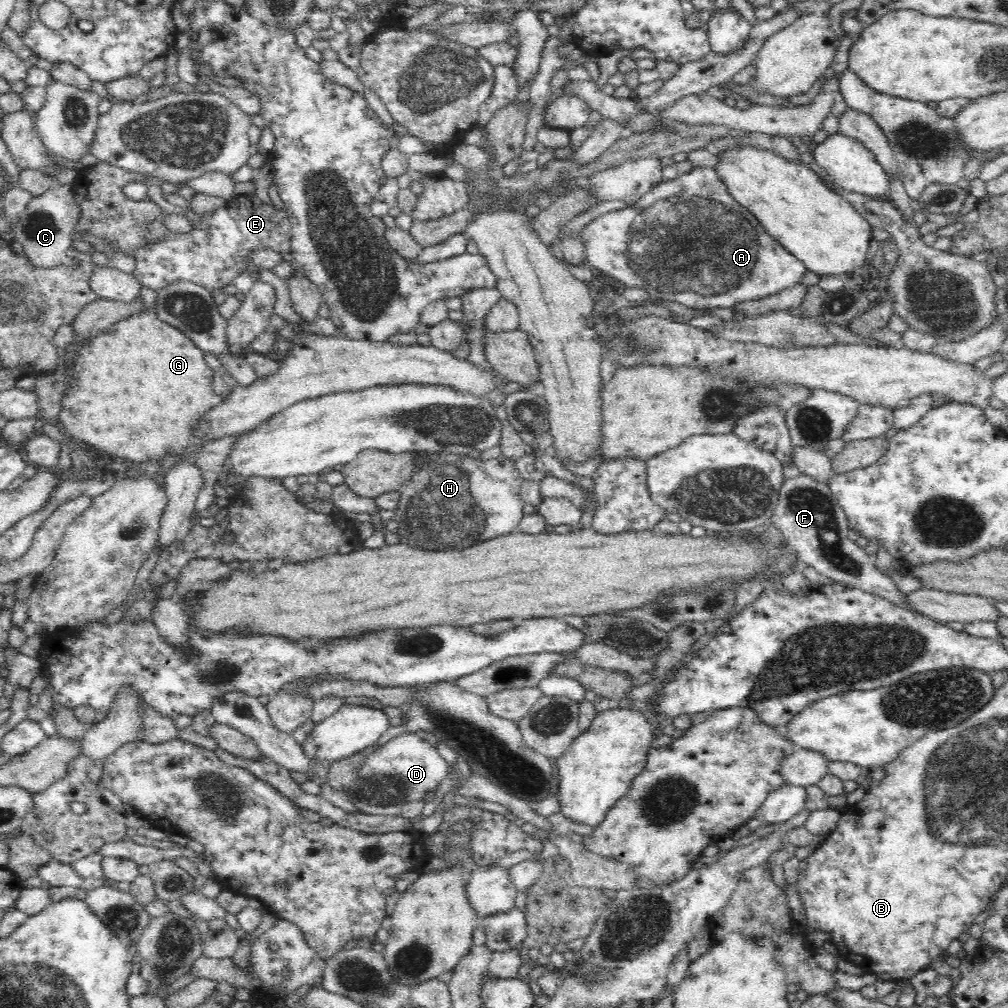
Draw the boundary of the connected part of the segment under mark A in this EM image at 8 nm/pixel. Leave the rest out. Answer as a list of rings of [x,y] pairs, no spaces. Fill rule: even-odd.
[[[694,167],[674,180],[658,182],[634,205],[606,212],[580,230],[578,239],[584,247],[584,264],[626,287],[644,289],[657,300],[678,302],[696,310],[732,308],[741,302],[758,300],[797,286],[809,271],[808,265],[769,235],[727,190],[714,168]]]

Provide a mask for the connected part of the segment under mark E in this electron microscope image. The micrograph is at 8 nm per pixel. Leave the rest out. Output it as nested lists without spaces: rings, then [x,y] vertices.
[[[244,194],[216,211],[198,215],[201,220],[191,223],[190,232],[170,232],[166,240],[136,250],[133,276],[138,283],[157,292],[172,282],[190,280],[214,293],[233,284],[235,278],[247,270],[244,262],[248,262],[252,250],[267,246],[281,254],[290,253],[291,228],[286,206],[281,210],[262,204],[255,194]]]

